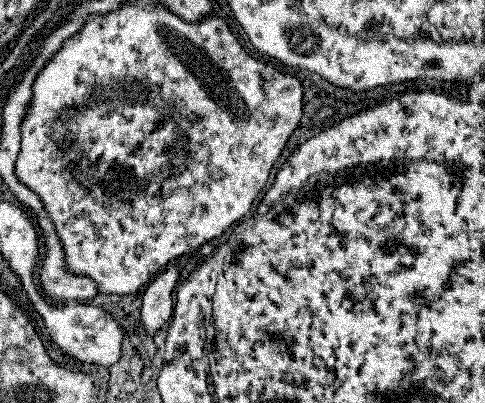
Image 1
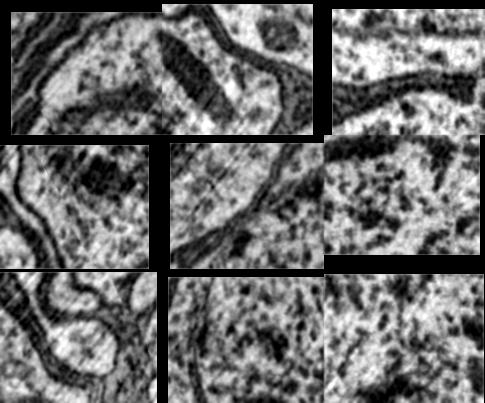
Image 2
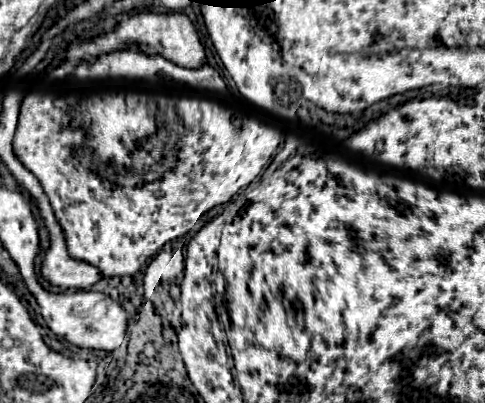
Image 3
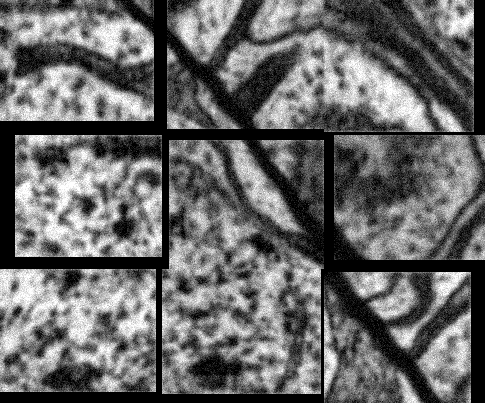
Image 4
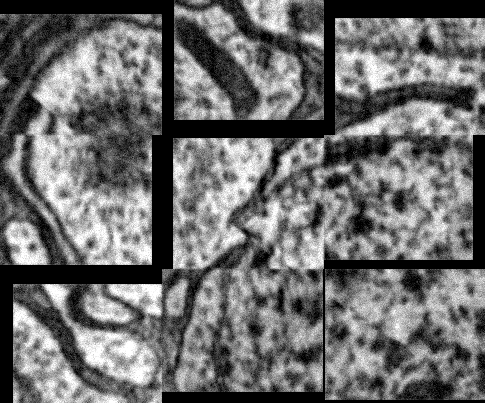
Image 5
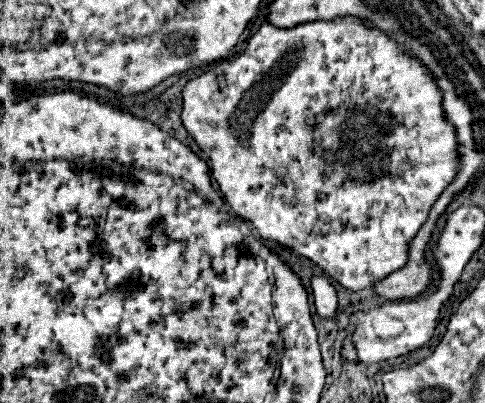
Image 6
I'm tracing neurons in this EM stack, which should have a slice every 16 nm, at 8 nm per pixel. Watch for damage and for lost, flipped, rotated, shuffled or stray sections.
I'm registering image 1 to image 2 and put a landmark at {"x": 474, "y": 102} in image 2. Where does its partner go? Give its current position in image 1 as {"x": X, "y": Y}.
{"x": 473, "y": 104}

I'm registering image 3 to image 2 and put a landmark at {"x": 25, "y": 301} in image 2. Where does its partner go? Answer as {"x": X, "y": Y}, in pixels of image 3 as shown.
{"x": 18, "y": 275}

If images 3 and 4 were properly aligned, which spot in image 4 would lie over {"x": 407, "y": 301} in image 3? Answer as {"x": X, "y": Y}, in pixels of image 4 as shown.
{"x": 94, "y": 320}

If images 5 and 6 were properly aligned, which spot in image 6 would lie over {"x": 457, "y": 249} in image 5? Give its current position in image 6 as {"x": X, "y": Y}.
{"x": 6, "y": 267}

